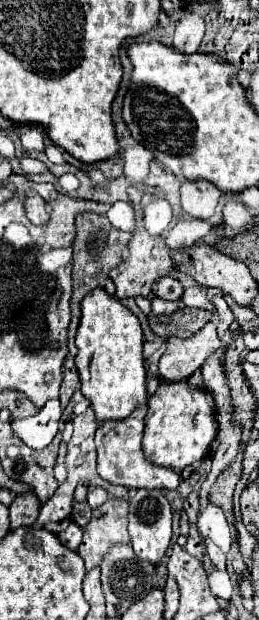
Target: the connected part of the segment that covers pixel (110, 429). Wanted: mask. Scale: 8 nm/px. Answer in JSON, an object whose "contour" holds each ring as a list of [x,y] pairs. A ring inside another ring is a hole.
{"contour":[[[141,406],[133,412],[123,422],[103,422],[97,428],[95,434],[95,444],[97,444],[97,474],[111,482],[111,484],[121,484],[127,488],[159,488],[159,490],[177,490],[181,484],[181,476],[175,470],[155,466],[145,460],[143,448],[141,448],[141,438],[143,438],[143,428],[145,428],[145,414],[147,408]]]}

